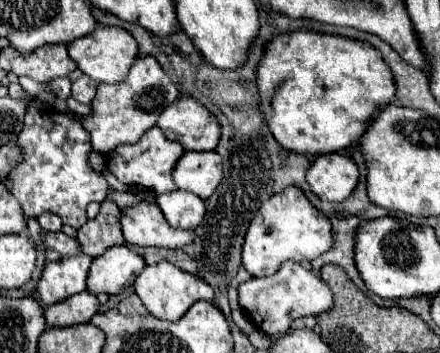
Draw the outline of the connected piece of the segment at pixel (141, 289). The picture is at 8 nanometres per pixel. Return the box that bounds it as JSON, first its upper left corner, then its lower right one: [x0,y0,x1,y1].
[134,260,212,322]

